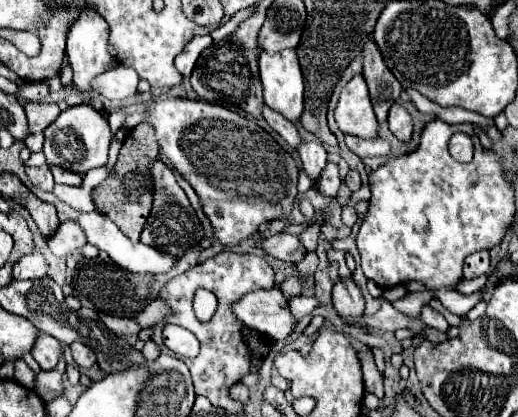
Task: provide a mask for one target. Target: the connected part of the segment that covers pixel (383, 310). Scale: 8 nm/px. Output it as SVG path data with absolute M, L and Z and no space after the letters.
M382 299L382 307L378 309L376 315L372 315L372 317L364 315L360 319L360 325L364 325L364 329L374 327L374 329L382 329L382 331L410 329L410 331L414 331L414 335L424 335L424 331L428 329L428 325L422 321L420 315L416 315L416 317L404 315L404 313L396 311L388 299Z

